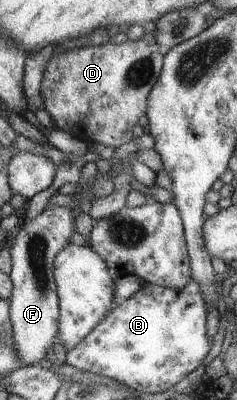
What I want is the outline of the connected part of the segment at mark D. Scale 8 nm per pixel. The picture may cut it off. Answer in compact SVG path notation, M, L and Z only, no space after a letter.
M127 40L124 44L105 44L102 46L94 46L92 44L83 43L79 48L75 47L62 47L62 53L60 55L54 54L51 60L48 60L48 65L46 66L46 71L44 76L42 76L41 83L41 96L44 102L44 110L50 114L52 119L57 125L58 130L72 134L72 136L84 140L86 143L98 142L102 146L110 147L115 149L124 144L128 144L134 139L132 130L134 126L139 122L140 117L144 116L148 110L148 96L156 84L158 76L160 76L164 64L165 51L157 43L149 44L144 40Z

